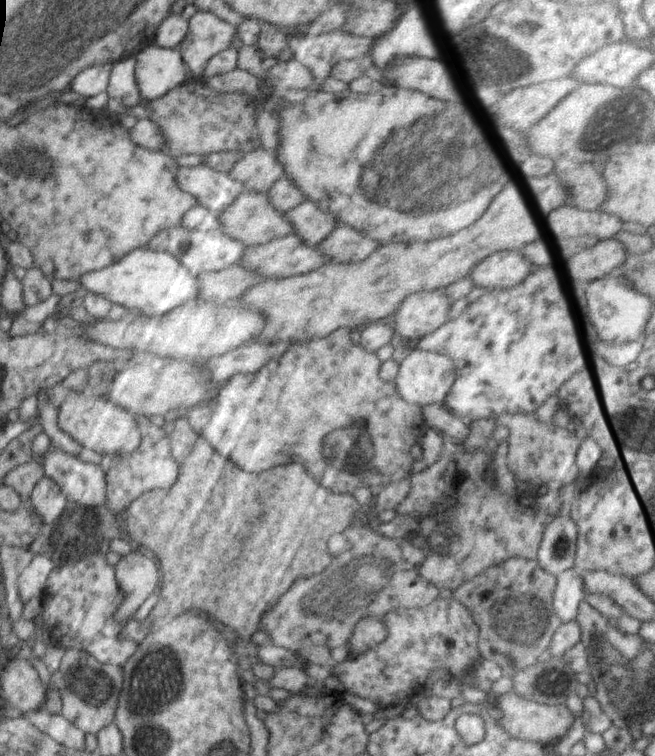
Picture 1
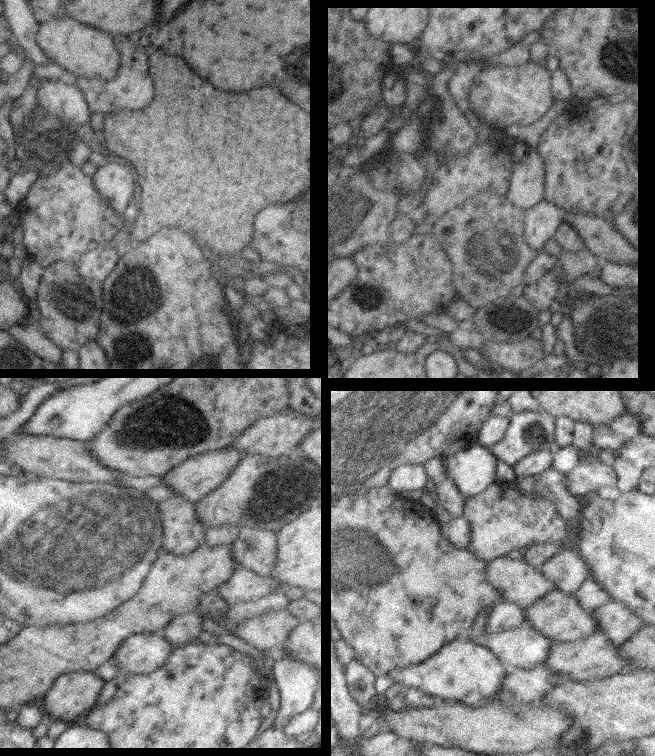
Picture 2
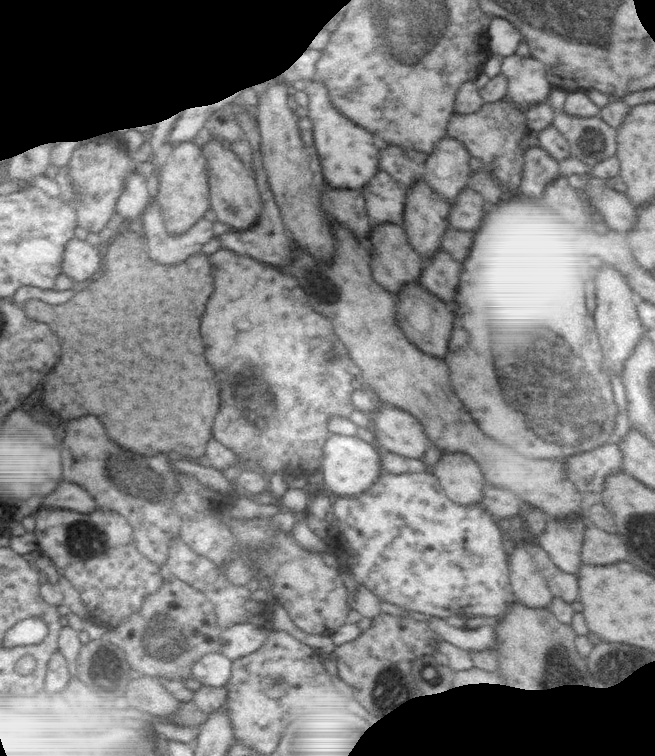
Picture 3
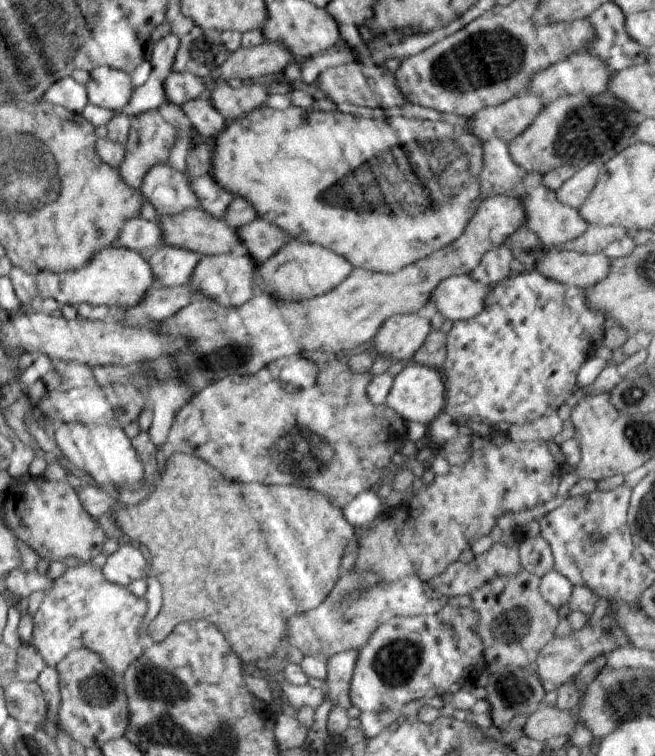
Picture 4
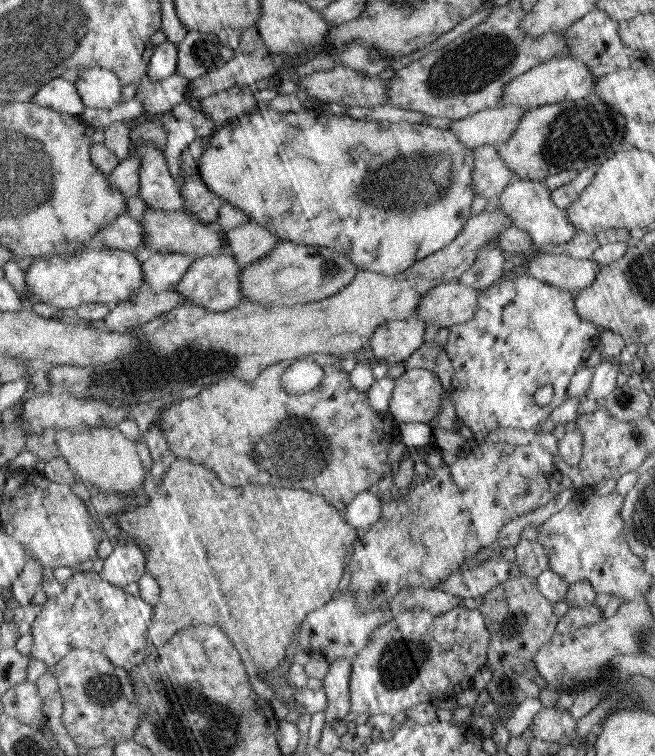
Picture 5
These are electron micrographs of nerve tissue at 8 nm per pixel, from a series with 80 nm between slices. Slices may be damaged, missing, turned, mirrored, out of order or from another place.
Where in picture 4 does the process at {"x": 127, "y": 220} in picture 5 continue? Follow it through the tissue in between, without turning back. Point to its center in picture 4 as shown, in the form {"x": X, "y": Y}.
{"x": 138, "y": 235}

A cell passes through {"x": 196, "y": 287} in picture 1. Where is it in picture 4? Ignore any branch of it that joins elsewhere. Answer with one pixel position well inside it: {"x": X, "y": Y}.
{"x": 118, "y": 277}

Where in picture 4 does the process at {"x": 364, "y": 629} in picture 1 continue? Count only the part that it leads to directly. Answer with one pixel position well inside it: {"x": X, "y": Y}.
{"x": 340, "y": 668}

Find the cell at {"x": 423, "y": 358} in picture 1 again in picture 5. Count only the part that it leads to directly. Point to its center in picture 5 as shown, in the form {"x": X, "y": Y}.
{"x": 417, "y": 396}

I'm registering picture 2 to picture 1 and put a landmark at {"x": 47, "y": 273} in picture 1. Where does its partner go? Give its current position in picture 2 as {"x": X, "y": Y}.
{"x": 373, "y": 665}

